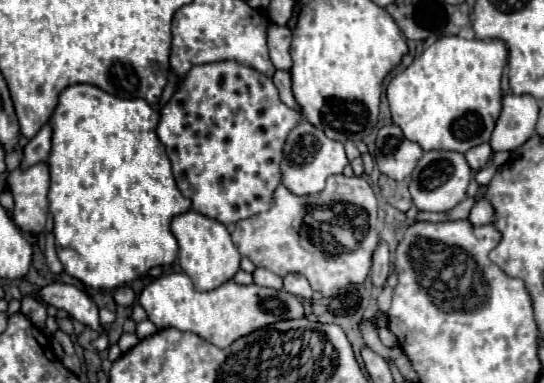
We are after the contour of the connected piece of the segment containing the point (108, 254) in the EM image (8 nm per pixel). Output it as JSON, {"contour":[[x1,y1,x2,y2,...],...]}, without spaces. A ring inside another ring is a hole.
{"contour":[[72,84,64,88,58,96,58,104,52,112,50,126,52,126,52,150,46,160,50,168,50,192,48,192,48,202,50,202,50,212,54,216,54,236,56,236,56,252,60,262,64,264,64,270,78,278,82,284,90,288,100,288,100,290,114,290,122,284,128,284,142,274,146,274,154,266,166,266,176,260,178,254,178,244,176,238,170,232,170,222,174,216,190,210,190,200,186,200,180,190,176,188,170,160,166,156,166,150,162,142,156,136,156,124,158,124,158,112,146,104,146,100,124,100,118,96,112,96,108,92,102,92,98,86,92,84]]}

